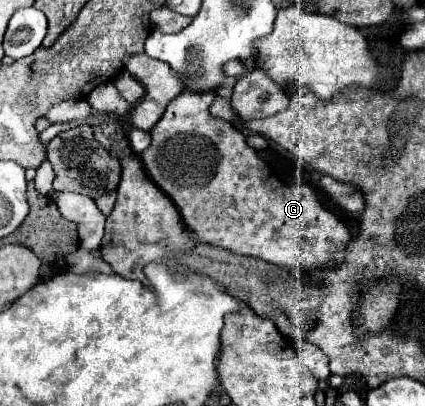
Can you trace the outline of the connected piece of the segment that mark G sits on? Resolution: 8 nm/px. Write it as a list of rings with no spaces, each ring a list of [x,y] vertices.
[[[184,89],[174,101],[170,101],[162,119],[154,125],[150,147],[140,153],[150,179],[174,201],[182,221],[190,231],[198,235],[200,243],[228,249],[238,255],[264,259],[272,265],[292,269],[316,269],[332,267],[344,259],[344,249],[350,241],[346,225],[328,209],[322,207],[318,195],[307,184],[288,185],[273,174],[258,153],[246,143],[246,135],[232,127],[228,121],[216,119],[210,113],[216,93],[196,93]]]

